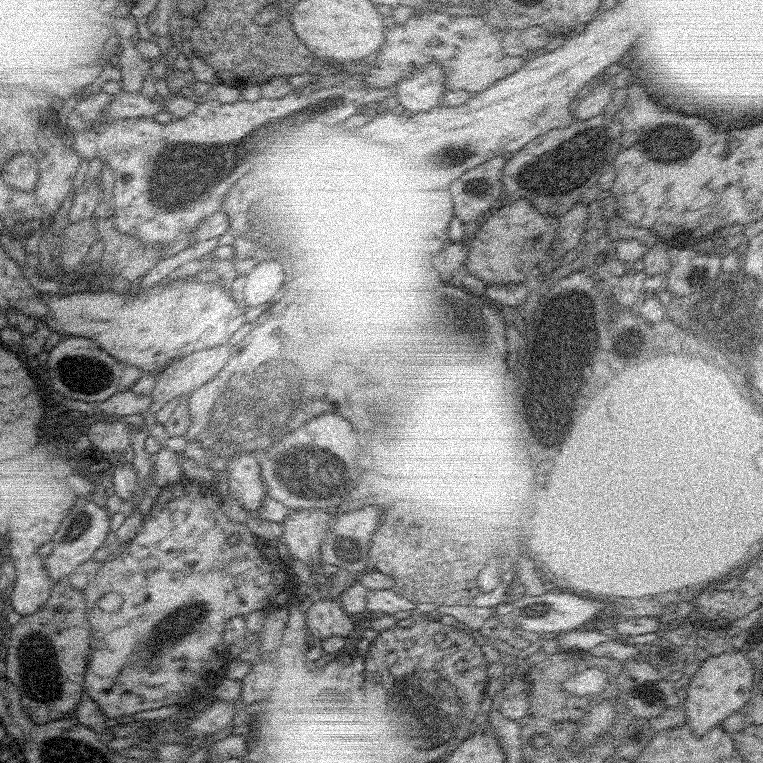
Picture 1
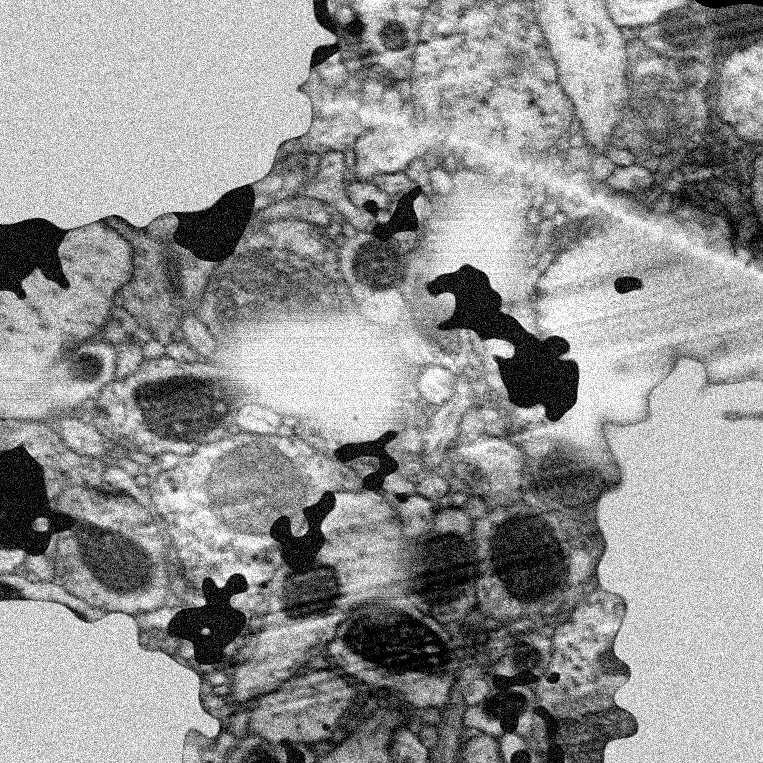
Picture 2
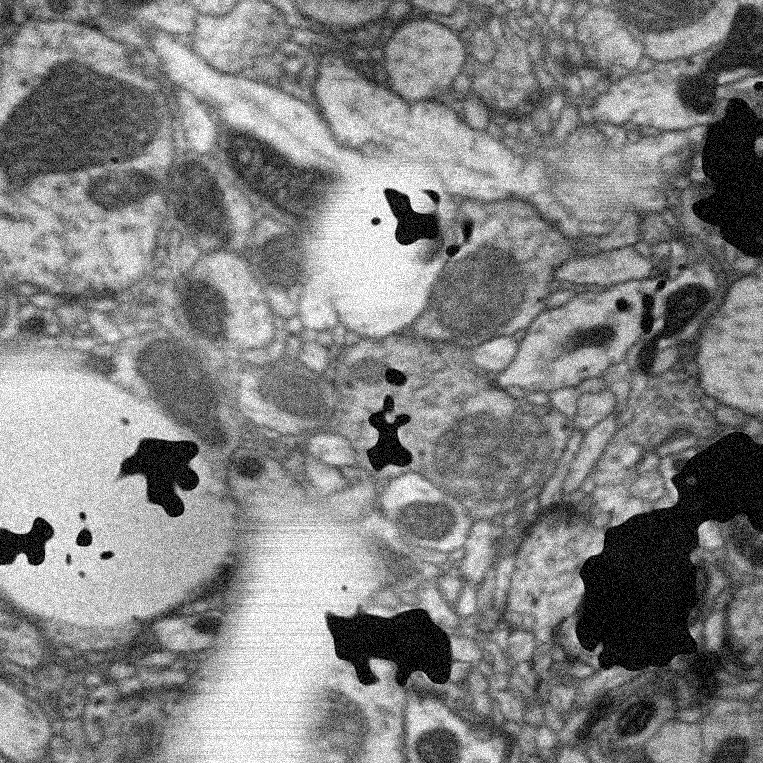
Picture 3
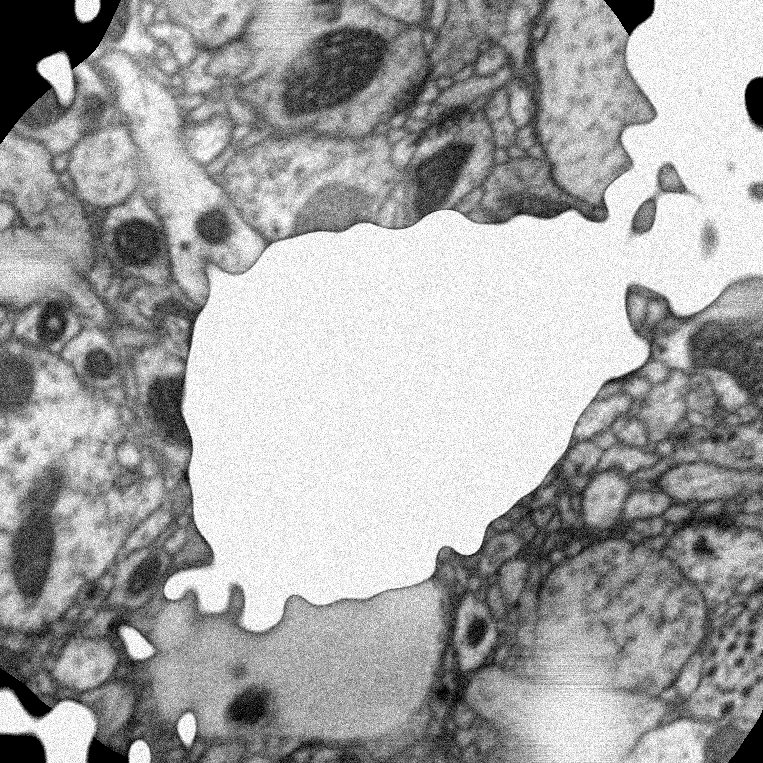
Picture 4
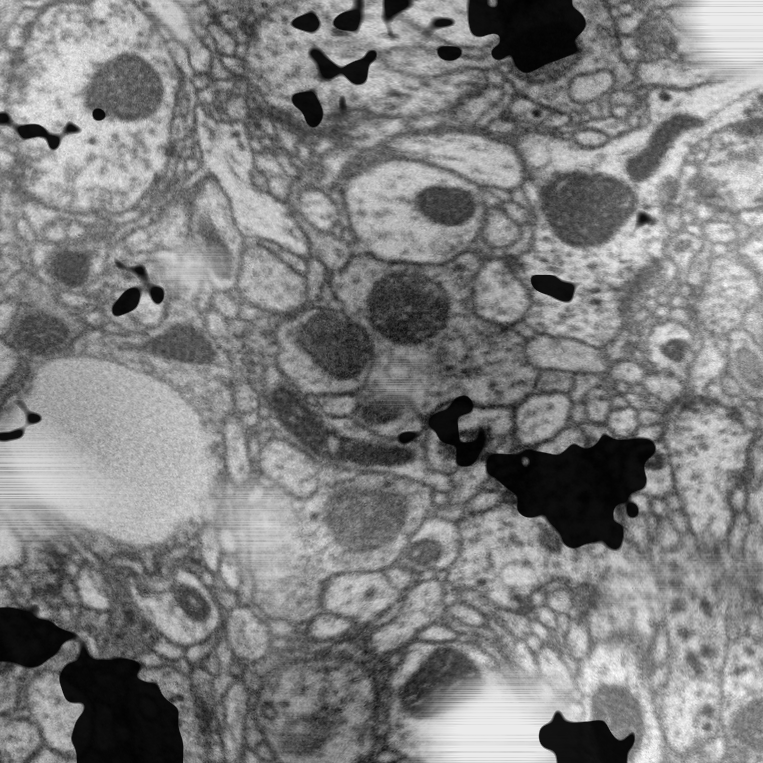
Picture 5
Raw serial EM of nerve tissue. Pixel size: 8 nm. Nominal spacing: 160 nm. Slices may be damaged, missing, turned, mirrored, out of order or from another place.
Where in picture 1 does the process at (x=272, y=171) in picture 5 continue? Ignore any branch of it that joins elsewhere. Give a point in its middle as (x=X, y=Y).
(x=475, y=191)

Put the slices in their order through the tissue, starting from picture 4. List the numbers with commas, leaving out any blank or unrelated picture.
4, 2, 3, 1, 5

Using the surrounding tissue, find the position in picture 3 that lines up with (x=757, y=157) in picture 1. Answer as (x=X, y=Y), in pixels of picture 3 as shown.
(x=29, y=202)

